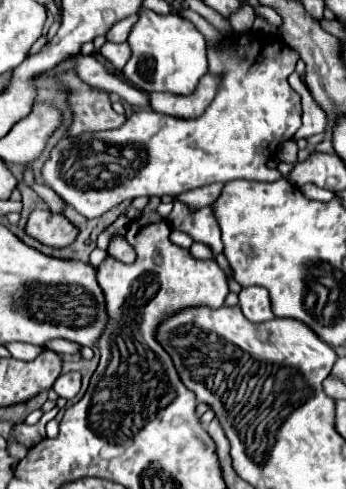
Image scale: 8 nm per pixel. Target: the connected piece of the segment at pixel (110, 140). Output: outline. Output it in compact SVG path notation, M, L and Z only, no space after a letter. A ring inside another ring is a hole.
M243 33L235 35L235 47L209 47L209 73L219 75L221 83L215 99L209 103L199 119L175 119L155 111L133 113L119 129L83 133L79 137L65 137L53 149L51 159L43 165L43 179L63 201L77 209L87 219L101 217L123 201L133 201L141 195L179 195L211 183L227 183L233 179L277 181L281 173L267 169L267 159L275 149L291 139L301 127L301 101L287 81L295 71L299 53L281 43L273 33Z

